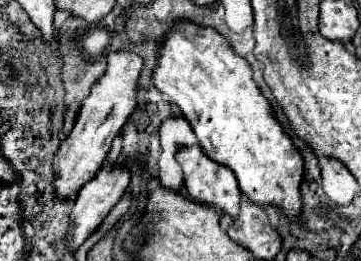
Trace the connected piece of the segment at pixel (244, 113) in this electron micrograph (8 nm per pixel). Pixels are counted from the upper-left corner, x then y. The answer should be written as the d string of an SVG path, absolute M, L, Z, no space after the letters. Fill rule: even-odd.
M180 21L164 41L152 81L160 93L164 93L174 105L180 107L182 115L186 117L186 121L190 121L194 133L198 135L202 151L212 161L226 165L234 171L238 185L248 201L260 207L274 205L282 209L290 221L298 221L302 211L300 183L304 177L304 159L276 119L272 105L252 79L252 69L248 61L232 51L226 37L216 33L216 29L212 27L200 27L190 21Z

